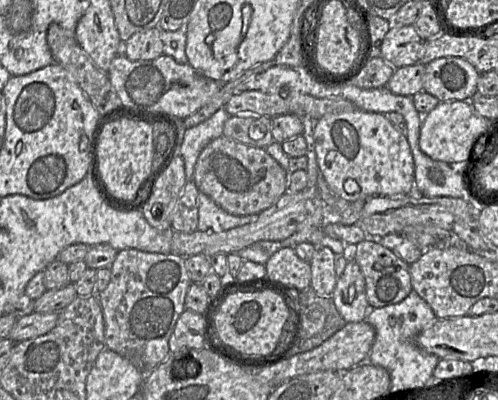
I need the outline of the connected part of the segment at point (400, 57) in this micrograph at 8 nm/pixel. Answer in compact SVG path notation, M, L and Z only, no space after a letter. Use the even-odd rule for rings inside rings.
M392 24L382 41L380 56L395 69L414 65L425 54L425 41L414 25Z

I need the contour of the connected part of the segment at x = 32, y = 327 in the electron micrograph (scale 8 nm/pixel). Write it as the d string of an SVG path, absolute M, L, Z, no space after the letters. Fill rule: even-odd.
M37 313L21 317L15 323L8 338L19 343L50 332L57 324L59 313Z

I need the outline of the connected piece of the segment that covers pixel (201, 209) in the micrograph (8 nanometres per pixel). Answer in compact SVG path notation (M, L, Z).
M199 191L197 230L217 233L254 222L258 215L237 216L220 208L207 195Z

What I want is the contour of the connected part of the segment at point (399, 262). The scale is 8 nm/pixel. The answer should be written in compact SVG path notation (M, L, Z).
M366 239L356 244L355 261L365 278L366 296L371 307L379 308L399 303L411 292L410 265L384 247L378 239Z

